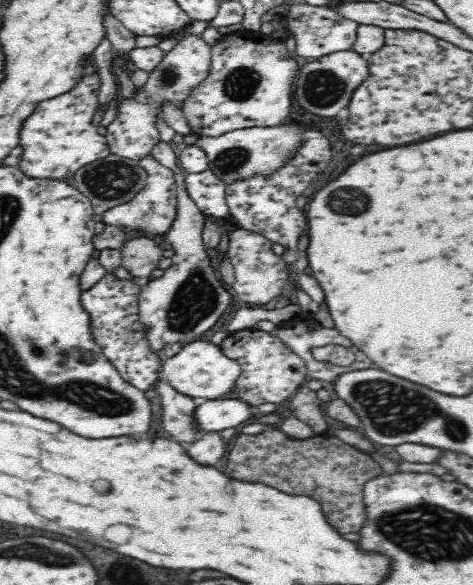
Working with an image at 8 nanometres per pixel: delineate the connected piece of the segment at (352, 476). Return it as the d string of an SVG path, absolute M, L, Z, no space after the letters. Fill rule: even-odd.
M270 426L258 435L241 434L235 440L233 448L225 456L224 463L227 464L227 474L235 480L243 482L261 482L273 488L279 488L281 492L287 494L309 495L317 499L323 510L335 514L331 516L329 522L343 526L343 532L359 532L361 526L366 521L366 510L363 502L364 484L374 476L381 474L381 465L377 463L369 454L343 442L333 434L319 434L307 439L291 439L280 429L271 429Z

